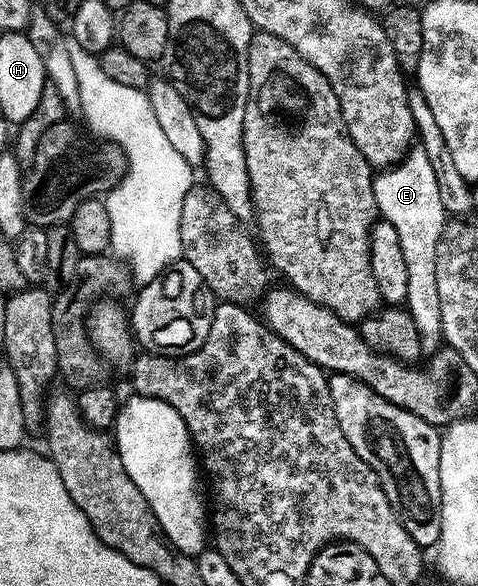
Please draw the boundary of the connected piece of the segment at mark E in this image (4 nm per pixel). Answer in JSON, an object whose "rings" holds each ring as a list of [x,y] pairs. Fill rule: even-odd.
{"rings":[[[412,147],[409,152],[391,168],[374,174],[375,202],[379,208],[379,217],[393,223],[397,235],[401,238],[401,251],[405,254],[405,267],[409,270],[409,291],[405,307],[413,315],[417,323],[417,331],[421,335],[424,354],[430,355],[440,348],[443,341],[441,327],[441,295],[437,295],[437,243],[449,220],[449,214],[441,207],[441,191],[437,191],[437,175],[433,175],[433,163],[429,163],[429,155],[421,147]]]}

